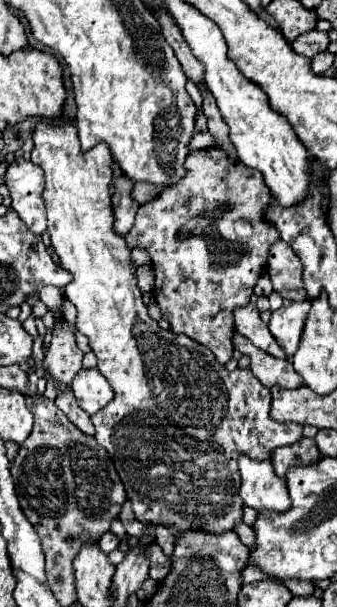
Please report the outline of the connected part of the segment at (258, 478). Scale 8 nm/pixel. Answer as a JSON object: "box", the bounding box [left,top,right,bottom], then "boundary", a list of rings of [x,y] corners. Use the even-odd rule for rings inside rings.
{"box":[238,455,290,511],"boundary":[[[242,455],[238,457],[238,467],[242,475],[240,497],[248,507],[256,511],[286,511],[290,507],[286,481],[274,473],[270,461],[254,461]]]}

